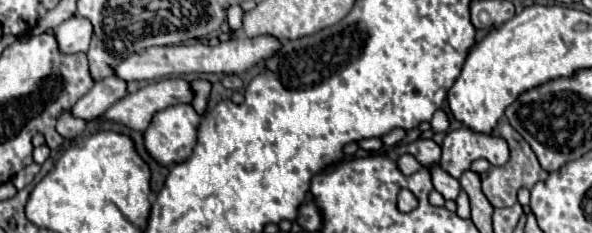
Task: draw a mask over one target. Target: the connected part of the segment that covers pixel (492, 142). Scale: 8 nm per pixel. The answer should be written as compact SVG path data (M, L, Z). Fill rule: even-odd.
M469 128L453 130L443 140L441 168L453 178L459 178L477 158L489 160L493 166L501 166L509 160L509 148L503 138L489 134L475 134Z

